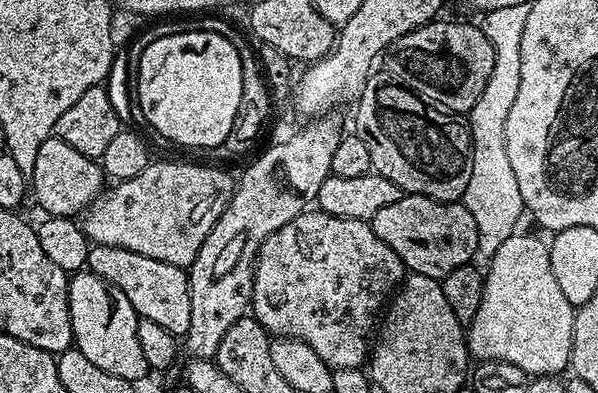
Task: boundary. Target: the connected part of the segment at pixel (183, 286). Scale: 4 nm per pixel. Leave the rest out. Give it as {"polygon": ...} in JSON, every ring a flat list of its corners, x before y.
{"polygon":[[92,244,89,247,86,268,98,278,118,286,118,290,130,298,130,306,134,306,137,316,158,322,158,326,170,330,170,334,177,338,187,334,190,329,191,286,189,273,185,269,170,262,146,258,146,254,138,254,134,250,105,244]]}

